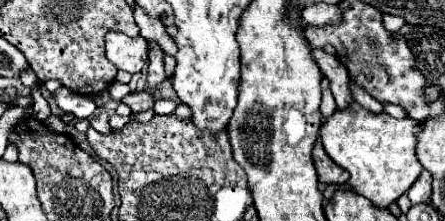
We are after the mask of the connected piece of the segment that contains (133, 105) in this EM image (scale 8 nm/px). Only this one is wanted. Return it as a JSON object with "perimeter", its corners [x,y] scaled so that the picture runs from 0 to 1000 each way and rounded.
{"perimeter":[[[319,412],[319,421],[292,421],[274,457],[292,475],[297,529],[306,529],[310,511],[319,511],[328,493],[342,493],[342,475],[346,475],[346,439],[337,421],[328,421],[328,412]]]}

